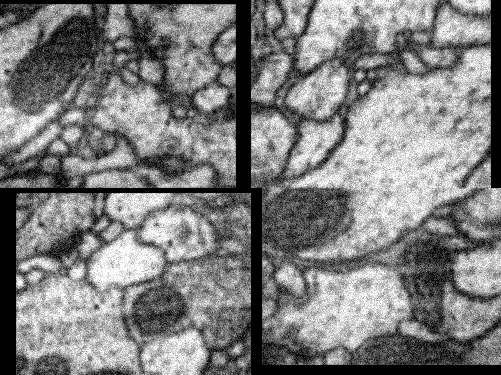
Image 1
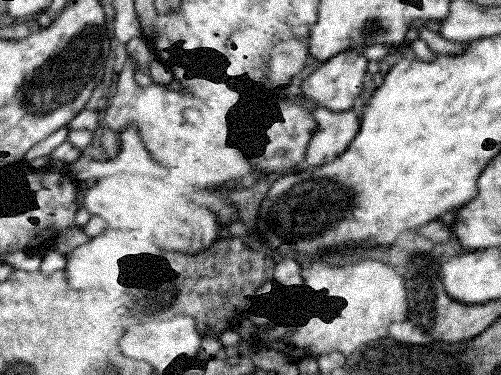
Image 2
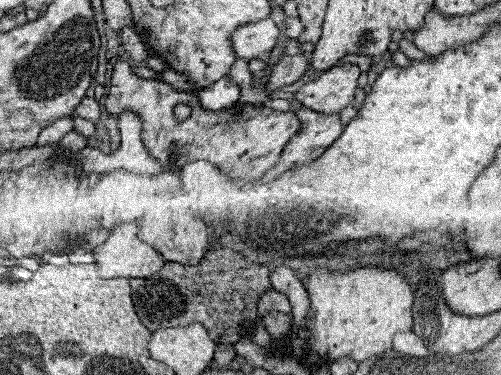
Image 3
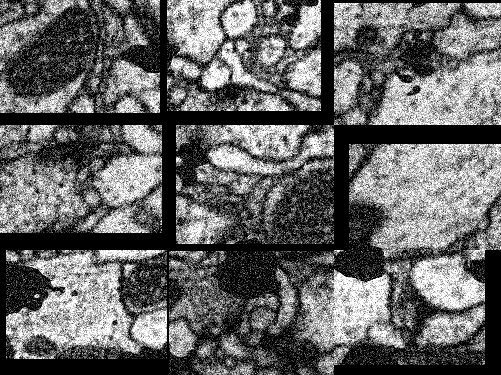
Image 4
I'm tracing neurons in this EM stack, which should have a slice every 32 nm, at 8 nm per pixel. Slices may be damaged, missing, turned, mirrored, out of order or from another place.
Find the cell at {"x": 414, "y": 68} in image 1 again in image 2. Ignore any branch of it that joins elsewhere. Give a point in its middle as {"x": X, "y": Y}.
{"x": 422, "y": 51}

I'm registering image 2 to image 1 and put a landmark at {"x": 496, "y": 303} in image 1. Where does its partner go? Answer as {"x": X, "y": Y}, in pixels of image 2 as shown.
{"x": 489, "y": 306}

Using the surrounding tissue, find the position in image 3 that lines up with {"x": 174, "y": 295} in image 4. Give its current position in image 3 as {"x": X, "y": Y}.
{"x": 185, "y": 298}

